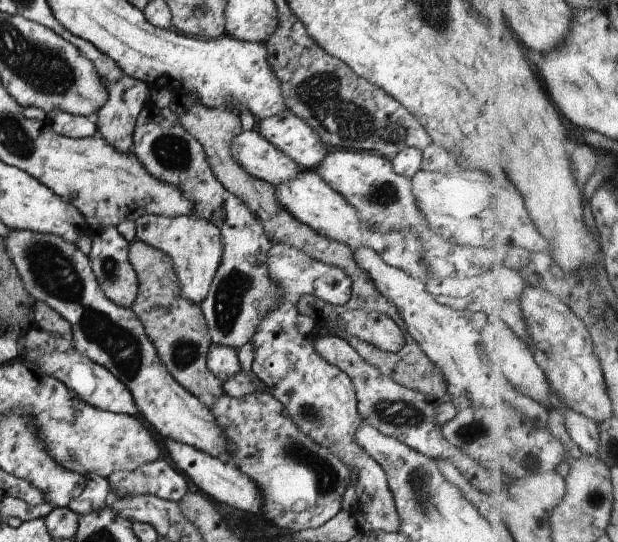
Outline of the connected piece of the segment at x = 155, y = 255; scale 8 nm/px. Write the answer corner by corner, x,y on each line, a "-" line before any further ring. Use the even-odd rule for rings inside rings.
138,239
130,242
128,253
139,283
131,310
141,321
170,375
209,409
224,391
222,381
207,366
207,353
212,343
201,306
181,293
178,276
168,254

